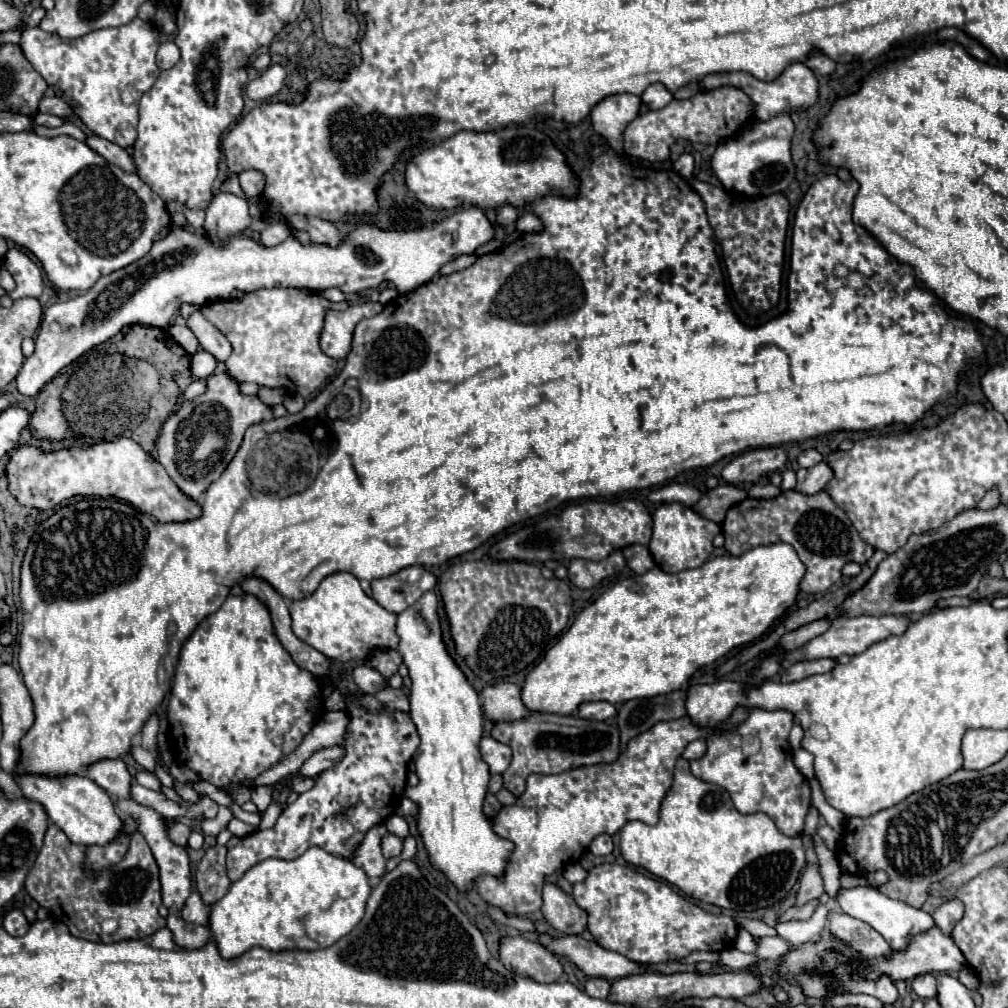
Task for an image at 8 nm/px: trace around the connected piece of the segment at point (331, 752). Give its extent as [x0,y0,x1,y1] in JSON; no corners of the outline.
[299,746,345,778]

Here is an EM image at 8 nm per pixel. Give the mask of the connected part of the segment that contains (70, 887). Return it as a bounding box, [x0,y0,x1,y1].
[25,824,167,942]

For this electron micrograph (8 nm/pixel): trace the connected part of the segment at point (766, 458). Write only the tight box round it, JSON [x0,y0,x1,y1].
[721,446,787,484]

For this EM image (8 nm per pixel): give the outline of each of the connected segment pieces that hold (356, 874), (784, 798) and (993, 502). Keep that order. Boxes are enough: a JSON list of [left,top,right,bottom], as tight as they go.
[[209,846,371,958],[691,708,811,836],[979,490,999,510]]

